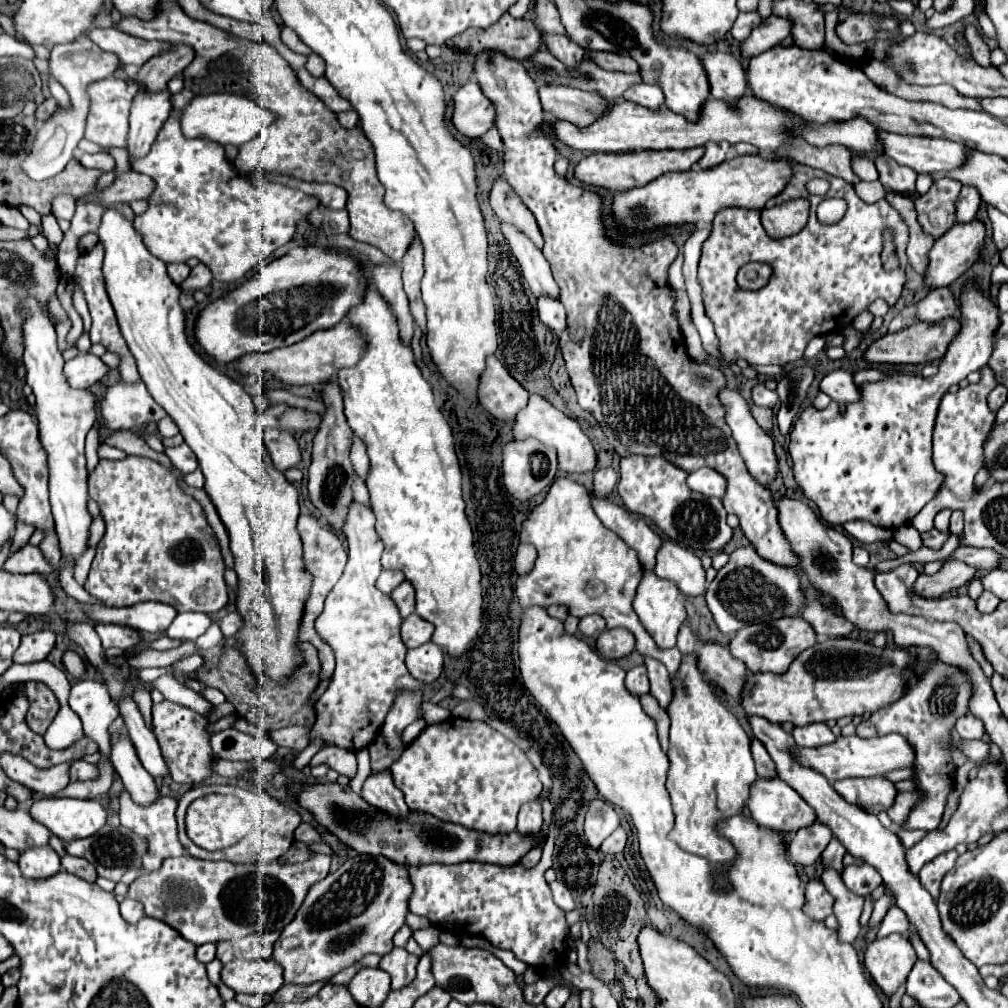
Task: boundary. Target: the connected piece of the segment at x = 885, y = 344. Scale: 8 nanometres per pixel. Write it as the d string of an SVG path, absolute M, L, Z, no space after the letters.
M949 318L943 322L919 322L901 332L885 334L877 338L863 354L869 364L925 364L927 360L939 360L947 352L949 340L959 332L959 320Z

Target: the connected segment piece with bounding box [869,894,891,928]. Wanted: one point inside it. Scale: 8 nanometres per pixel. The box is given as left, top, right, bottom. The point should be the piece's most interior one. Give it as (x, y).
(880, 908)

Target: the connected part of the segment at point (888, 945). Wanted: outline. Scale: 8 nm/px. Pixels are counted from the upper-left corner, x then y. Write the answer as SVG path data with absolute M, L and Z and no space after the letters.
M901 934L877 938L865 952L865 968L887 996L891 996L907 980L915 962L915 950Z

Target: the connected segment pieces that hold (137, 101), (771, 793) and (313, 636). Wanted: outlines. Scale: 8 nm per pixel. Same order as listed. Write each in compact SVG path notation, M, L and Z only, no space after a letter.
M139 90L135 94L129 116L129 140L127 140L129 160L135 160L137 156L147 156L153 140L157 138L161 126L171 114L169 96L171 96L169 90L157 94Z
M757 778L747 808L757 824L779 832L797 832L815 820L813 808L781 778Z
M299 516L299 524L297 530L301 534L303 540L303 550L305 550L305 568L313 574L313 586L311 586L311 594L305 602L305 614L303 614L303 622L301 622L301 630L299 630L299 638L305 642L311 642L317 650L319 650L319 660L321 660L321 678L329 678L335 670L335 656L333 656L333 648L329 648L329 644L325 644L325 640L321 640L321 636L315 630L315 618L323 612L323 604L327 594L331 592L331 588L337 584L337 580L341 578L341 572L347 564L347 552L343 548L343 540L329 528L323 526L319 518L315 516Z

